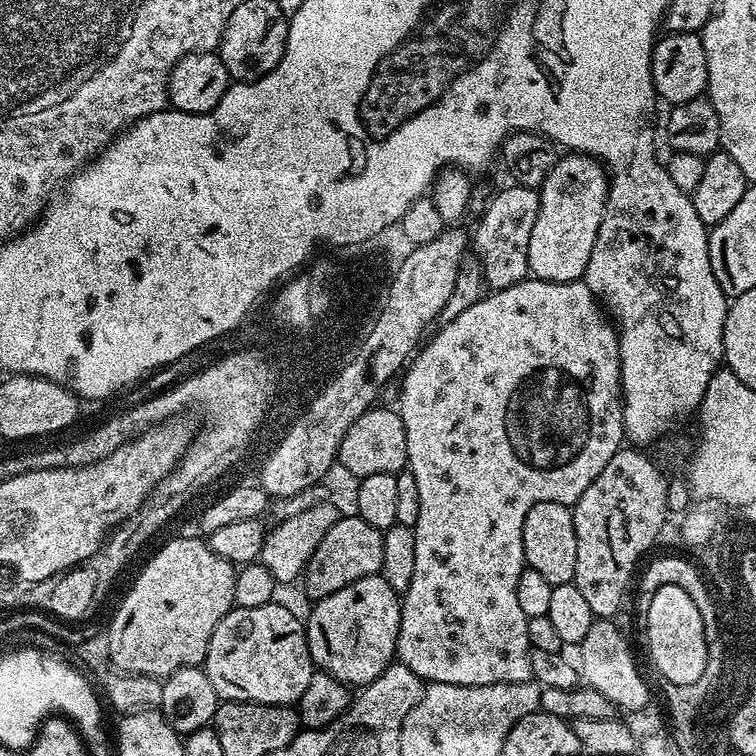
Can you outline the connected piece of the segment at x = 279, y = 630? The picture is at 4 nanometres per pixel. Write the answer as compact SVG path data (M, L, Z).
M279 602L249 608L233 606L224 615L222 622L218 622L210 638L210 646L202 667L210 678L210 686L214 686L221 701L241 700L247 704L295 705L302 698L302 694L306 694L306 686L310 686L310 678L314 671L305 621L301 617L299 620L290 609L283 608Z

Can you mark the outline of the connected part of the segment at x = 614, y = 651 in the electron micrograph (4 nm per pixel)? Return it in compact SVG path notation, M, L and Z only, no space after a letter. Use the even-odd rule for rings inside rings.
M608 618L593 619L586 638L578 646L578 667L583 683L598 694L602 694L617 708L636 712L648 704L648 684L640 677L640 668L632 657L632 648L620 628Z

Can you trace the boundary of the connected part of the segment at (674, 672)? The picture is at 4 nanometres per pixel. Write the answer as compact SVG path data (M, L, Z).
M662 584L654 594L655 602L650 602L650 614L646 618L648 624L648 636L652 639L652 664L665 676L664 680L669 684L686 684L698 681L703 676L707 662L707 638L702 626L702 614L698 606L680 586L674 584Z

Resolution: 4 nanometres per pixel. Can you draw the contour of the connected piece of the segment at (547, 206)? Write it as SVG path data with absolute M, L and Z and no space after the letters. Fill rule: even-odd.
M564 154L540 183L538 218L530 230L528 267L537 280L570 282L583 277L590 249L598 238L610 176L600 161L583 154Z

